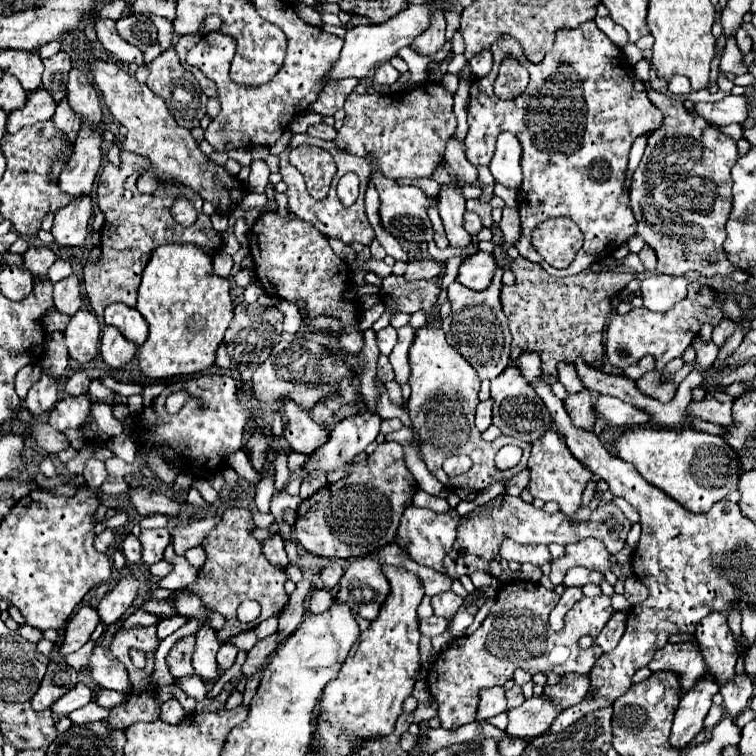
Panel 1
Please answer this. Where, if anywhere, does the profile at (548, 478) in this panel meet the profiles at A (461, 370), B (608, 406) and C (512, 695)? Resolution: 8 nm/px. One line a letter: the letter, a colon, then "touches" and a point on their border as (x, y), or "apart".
A: touches (529, 455)
B: apart
C: apart

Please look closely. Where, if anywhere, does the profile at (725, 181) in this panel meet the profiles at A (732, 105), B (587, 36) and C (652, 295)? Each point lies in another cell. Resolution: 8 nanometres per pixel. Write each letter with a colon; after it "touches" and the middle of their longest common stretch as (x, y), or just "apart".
A: touches (704, 120)
B: touches (632, 212)
C: touches (669, 274)

